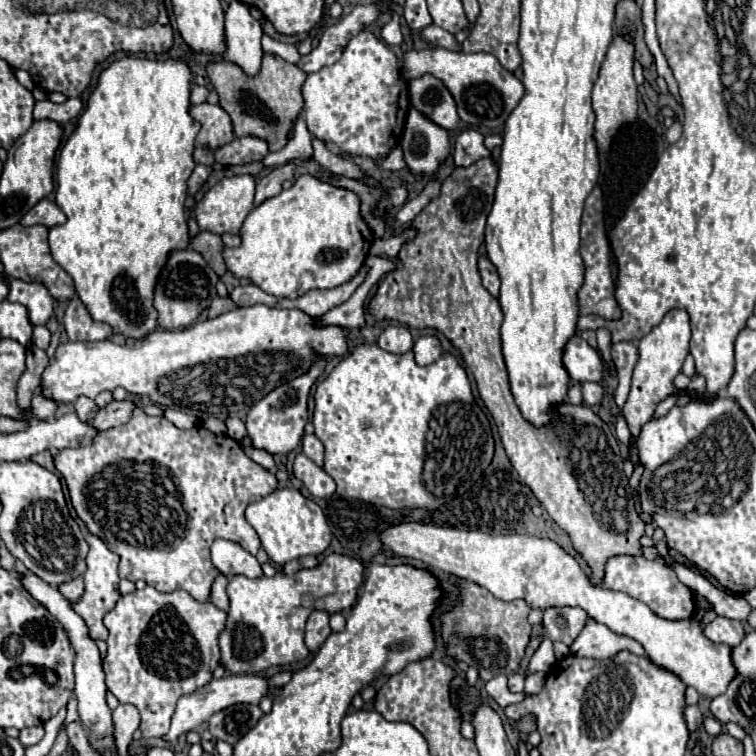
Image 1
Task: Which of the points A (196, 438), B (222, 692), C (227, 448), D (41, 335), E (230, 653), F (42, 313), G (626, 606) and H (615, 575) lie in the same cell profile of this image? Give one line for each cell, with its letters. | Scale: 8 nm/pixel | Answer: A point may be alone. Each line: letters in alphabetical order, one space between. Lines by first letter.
A C
B
D
E
F
G
H

